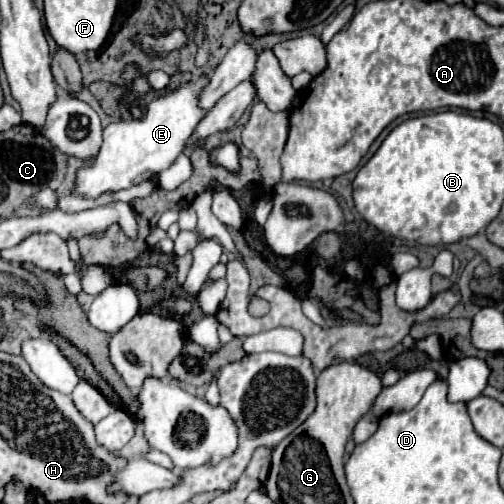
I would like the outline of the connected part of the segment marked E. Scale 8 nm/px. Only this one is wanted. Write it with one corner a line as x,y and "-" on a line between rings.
201,77
197,83
187,83
173,93
167,93
147,105
143,119
129,119
111,123
103,129
103,145
93,163
87,163
79,169
73,193
81,197
97,197
103,191
115,191
131,187
145,177
167,169
179,153
185,149
185,141
203,117
203,111
197,107
197,95
205,87
209,77

